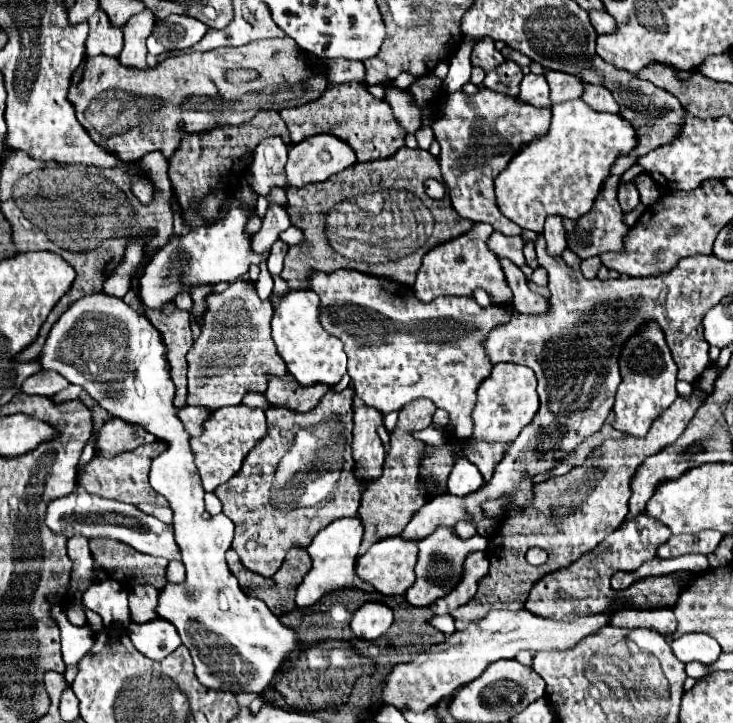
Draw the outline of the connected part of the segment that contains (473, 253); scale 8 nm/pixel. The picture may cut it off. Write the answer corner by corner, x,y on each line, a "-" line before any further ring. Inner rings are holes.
476,224
472,232
432,248
424,256
422,268
418,270
418,278
414,282
414,294
418,300
426,302
438,296
472,296
478,288
482,288
490,294
494,306
512,306
512,292
502,272
500,260
486,248
486,236
490,236
490,232
494,232
490,224

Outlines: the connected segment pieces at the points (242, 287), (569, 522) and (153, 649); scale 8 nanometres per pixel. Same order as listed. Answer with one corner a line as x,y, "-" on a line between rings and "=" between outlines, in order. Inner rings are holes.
238,278
224,292
206,296
208,310
198,326
198,336
188,352
188,404
208,406
212,410
222,406
240,404
242,396
250,390
266,390
266,374
286,374
286,362
278,354
270,320
274,306
270,300
260,300
252,280
=
694,386
694,394
690,400
676,398
674,404
662,414
662,420
650,428
650,436
636,438
626,436
622,440
606,440
590,458
592,464
576,466
564,476
554,476
542,484
538,484
538,500
522,512
522,516
514,516
514,520
506,520
502,524
502,532
498,536
490,538
488,552
490,552
490,572
482,582
478,582
478,592
470,604
464,604
462,608
454,610
452,616
456,620
456,628
462,630
468,626
468,622
480,620
486,616
492,608
504,608
504,610
518,610
524,608
526,596
530,592
530,584
518,584
518,574
524,574
532,582
542,576
542,572
554,572
558,568
564,568
578,560
582,554
590,552
596,544
604,540
606,534
614,532
618,524
628,514
628,500
632,494
632,478
638,468
638,464
662,448
666,448
672,440
678,440
678,436
684,432
686,424
692,420
698,406
704,402
706,394
-
532,548
544,548
548,552
548,562
544,566
530,566
526,562
526,552
=
156,618
146,624
130,624
128,626
128,636
136,650
140,650
144,656
150,660
164,660
170,652
174,652
182,640
168,620

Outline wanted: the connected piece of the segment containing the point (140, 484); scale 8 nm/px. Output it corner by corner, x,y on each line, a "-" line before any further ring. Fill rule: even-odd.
154,442
154,444
146,444
146,446
140,446
136,450
130,450
130,452
120,452
112,458
104,456
102,452
96,452
96,456
84,466
84,470
76,482
76,488
84,488
86,492
102,496
102,498
110,498
110,500
118,500
118,502
130,502
134,506
144,504
144,502
150,502
156,506
168,506
166,498
160,496
148,484
150,464
160,452
166,450
166,446
168,446
166,442

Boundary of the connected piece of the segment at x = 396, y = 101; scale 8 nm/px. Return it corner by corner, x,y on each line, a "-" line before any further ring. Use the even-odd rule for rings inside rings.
386,80
382,84
384,90
386,90
386,96
384,98
392,106
398,124
408,134
414,134
422,126
422,106
418,106
418,102
414,100
414,96
412,96
410,90
396,88
392,82
394,80

